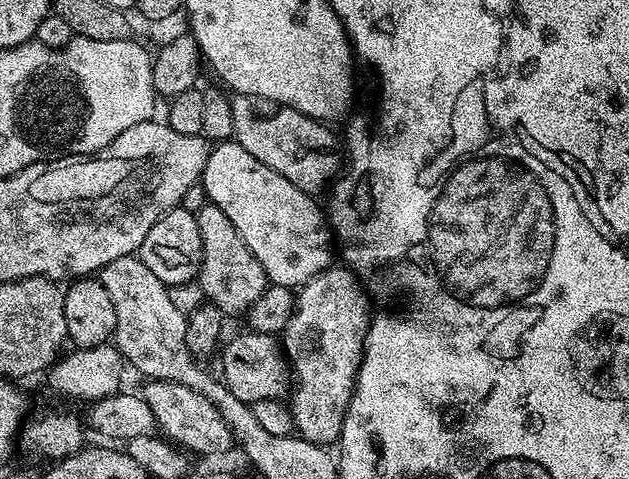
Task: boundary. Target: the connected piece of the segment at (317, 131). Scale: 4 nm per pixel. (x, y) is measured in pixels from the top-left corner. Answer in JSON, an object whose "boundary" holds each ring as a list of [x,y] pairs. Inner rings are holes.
{"boundary":[[[233,95],[229,99],[230,114],[234,114],[232,135],[237,144],[258,158],[262,166],[278,170],[286,182],[294,182],[304,192],[316,194],[319,188],[327,189],[330,181],[342,166],[342,144],[336,141],[327,123],[310,118],[293,108],[277,107],[277,112],[260,117],[256,113],[253,97]]]}

